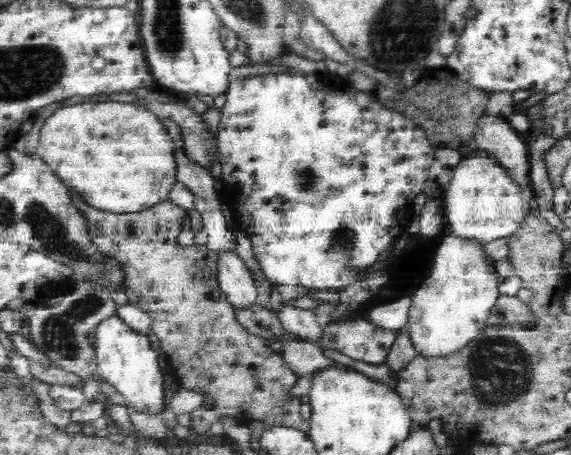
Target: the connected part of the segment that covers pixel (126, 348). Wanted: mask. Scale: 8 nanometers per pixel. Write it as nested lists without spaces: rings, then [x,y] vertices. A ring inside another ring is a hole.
[[[116,315],[102,321],[94,330],[97,367],[95,374],[121,393],[127,408],[137,414],[163,416],[167,411],[166,381],[169,378],[163,359],[153,351],[148,336],[135,333]]]

